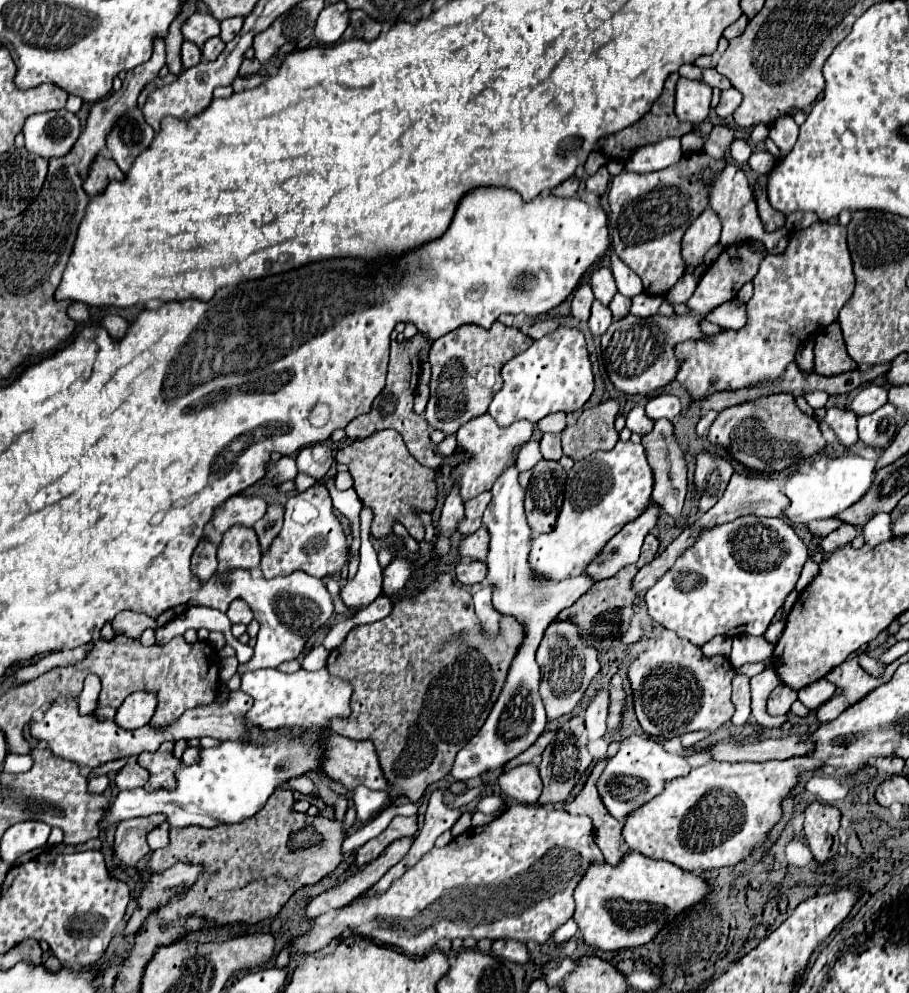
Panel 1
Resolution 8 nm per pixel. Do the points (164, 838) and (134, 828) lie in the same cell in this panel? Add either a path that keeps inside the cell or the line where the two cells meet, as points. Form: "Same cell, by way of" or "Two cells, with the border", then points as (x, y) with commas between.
Two cells, with the border (151, 852), (150, 846), (147, 842), (148, 833), (150, 833), (150, 831), (152, 829), (155, 829), (158, 825), (163, 825), (164, 823), (167, 823)

